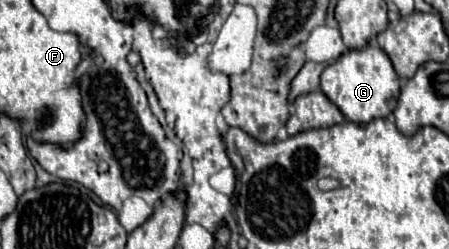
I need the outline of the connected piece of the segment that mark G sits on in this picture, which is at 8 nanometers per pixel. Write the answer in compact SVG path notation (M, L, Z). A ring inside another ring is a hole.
M367 46L365 50L347 50L335 64L327 66L321 74L321 90L351 122L371 122L375 118L387 118L399 98L399 76L383 50Z

